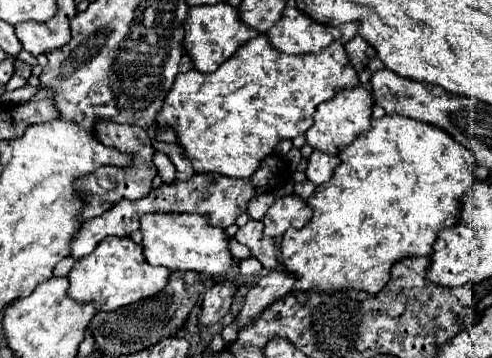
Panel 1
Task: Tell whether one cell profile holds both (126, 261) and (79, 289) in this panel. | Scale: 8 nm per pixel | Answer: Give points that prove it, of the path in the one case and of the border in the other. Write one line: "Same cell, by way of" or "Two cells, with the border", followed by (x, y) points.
Same cell, by way of (125, 262), (106, 259)

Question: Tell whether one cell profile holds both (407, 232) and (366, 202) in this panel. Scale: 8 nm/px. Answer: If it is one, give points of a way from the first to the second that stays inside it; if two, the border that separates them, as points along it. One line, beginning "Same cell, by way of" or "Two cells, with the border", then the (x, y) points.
Same cell, by way of (385, 216)

